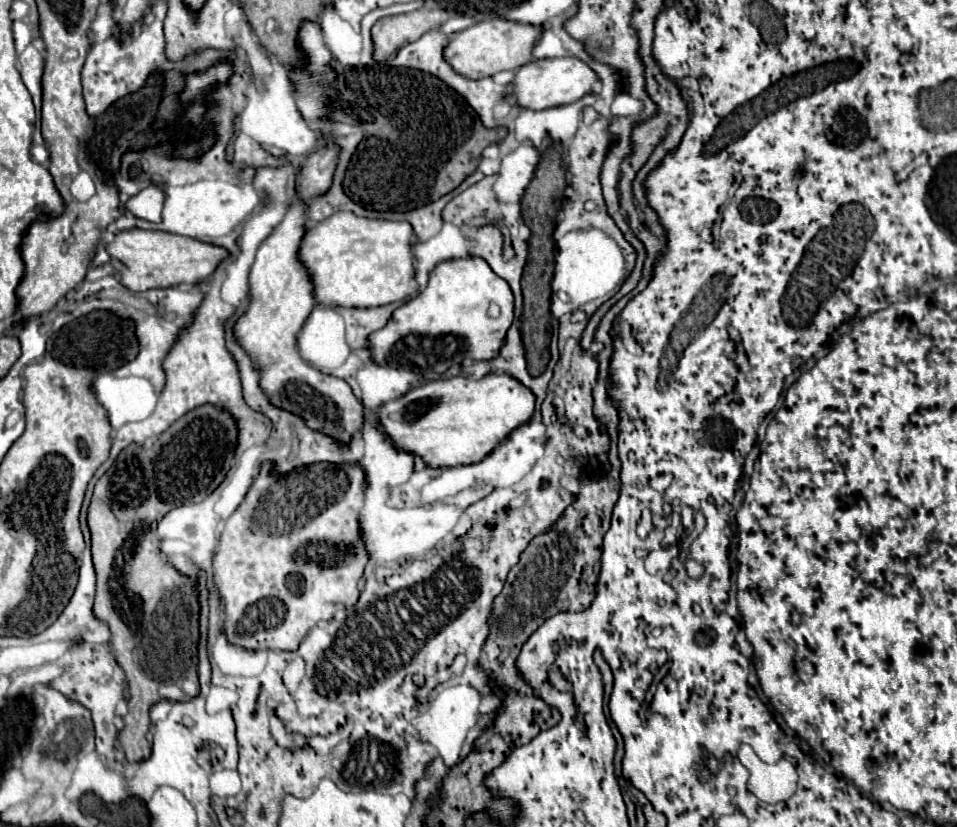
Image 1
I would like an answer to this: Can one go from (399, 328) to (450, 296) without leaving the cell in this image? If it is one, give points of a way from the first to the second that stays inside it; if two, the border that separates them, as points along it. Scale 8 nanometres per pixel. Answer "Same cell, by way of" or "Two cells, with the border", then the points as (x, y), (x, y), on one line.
Same cell, by way of (428, 311)

